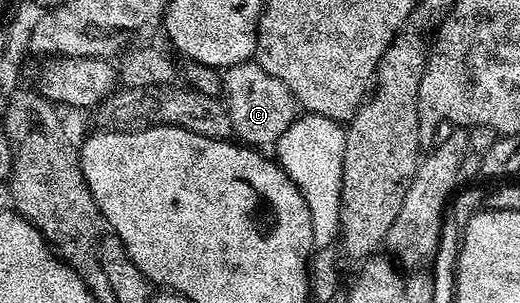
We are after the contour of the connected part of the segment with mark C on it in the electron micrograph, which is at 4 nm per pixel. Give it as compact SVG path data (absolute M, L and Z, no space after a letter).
M254 60L239 62L237 66L229 66L222 74L222 101L224 107L228 109L230 124L232 125L235 137L241 143L247 144L253 148L272 148L276 141L290 128L290 124L296 121L298 117L298 103L295 96L282 84L282 80L274 80L270 72L266 72Z

